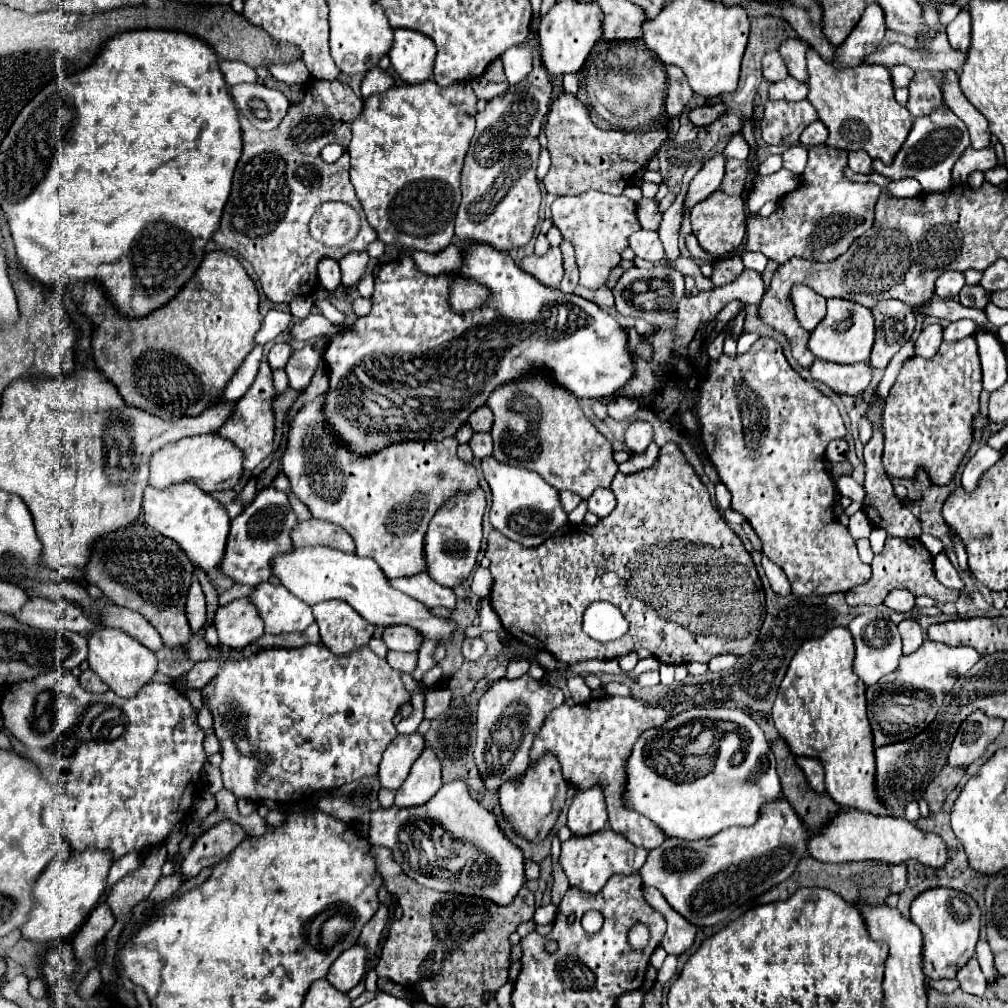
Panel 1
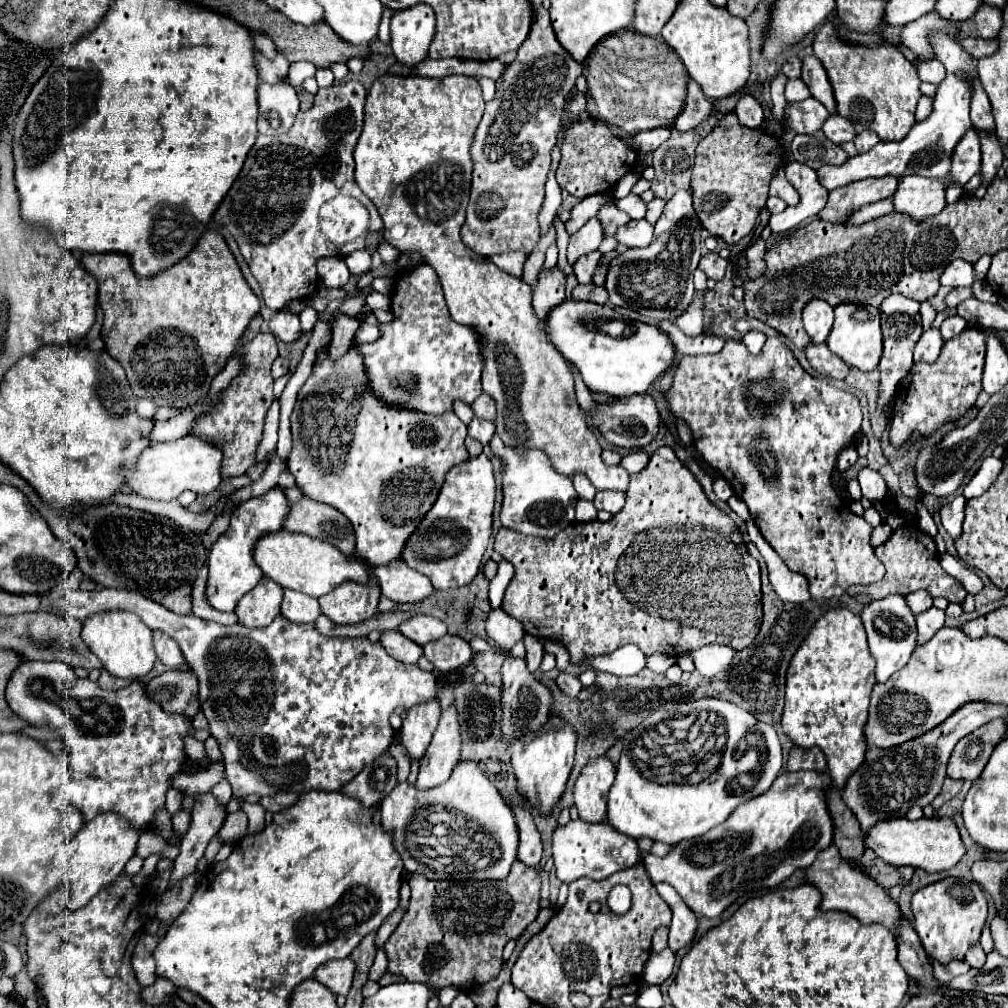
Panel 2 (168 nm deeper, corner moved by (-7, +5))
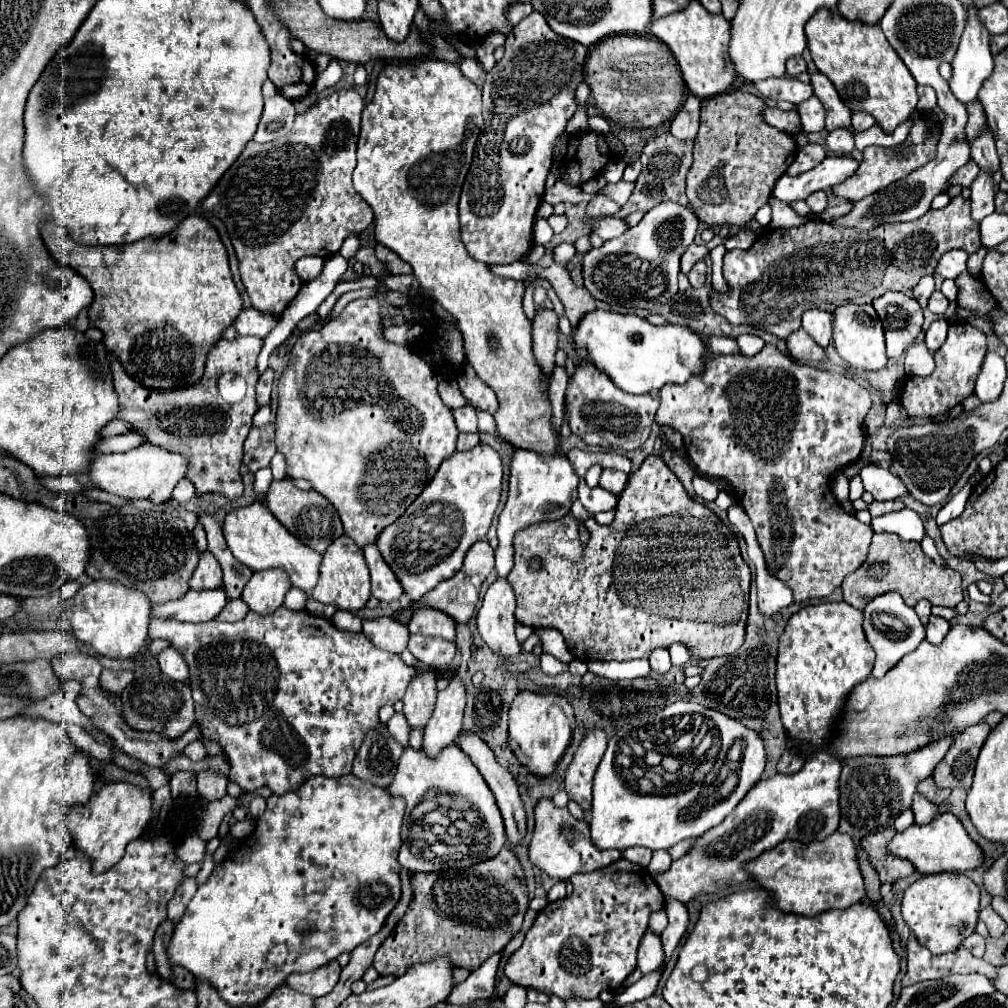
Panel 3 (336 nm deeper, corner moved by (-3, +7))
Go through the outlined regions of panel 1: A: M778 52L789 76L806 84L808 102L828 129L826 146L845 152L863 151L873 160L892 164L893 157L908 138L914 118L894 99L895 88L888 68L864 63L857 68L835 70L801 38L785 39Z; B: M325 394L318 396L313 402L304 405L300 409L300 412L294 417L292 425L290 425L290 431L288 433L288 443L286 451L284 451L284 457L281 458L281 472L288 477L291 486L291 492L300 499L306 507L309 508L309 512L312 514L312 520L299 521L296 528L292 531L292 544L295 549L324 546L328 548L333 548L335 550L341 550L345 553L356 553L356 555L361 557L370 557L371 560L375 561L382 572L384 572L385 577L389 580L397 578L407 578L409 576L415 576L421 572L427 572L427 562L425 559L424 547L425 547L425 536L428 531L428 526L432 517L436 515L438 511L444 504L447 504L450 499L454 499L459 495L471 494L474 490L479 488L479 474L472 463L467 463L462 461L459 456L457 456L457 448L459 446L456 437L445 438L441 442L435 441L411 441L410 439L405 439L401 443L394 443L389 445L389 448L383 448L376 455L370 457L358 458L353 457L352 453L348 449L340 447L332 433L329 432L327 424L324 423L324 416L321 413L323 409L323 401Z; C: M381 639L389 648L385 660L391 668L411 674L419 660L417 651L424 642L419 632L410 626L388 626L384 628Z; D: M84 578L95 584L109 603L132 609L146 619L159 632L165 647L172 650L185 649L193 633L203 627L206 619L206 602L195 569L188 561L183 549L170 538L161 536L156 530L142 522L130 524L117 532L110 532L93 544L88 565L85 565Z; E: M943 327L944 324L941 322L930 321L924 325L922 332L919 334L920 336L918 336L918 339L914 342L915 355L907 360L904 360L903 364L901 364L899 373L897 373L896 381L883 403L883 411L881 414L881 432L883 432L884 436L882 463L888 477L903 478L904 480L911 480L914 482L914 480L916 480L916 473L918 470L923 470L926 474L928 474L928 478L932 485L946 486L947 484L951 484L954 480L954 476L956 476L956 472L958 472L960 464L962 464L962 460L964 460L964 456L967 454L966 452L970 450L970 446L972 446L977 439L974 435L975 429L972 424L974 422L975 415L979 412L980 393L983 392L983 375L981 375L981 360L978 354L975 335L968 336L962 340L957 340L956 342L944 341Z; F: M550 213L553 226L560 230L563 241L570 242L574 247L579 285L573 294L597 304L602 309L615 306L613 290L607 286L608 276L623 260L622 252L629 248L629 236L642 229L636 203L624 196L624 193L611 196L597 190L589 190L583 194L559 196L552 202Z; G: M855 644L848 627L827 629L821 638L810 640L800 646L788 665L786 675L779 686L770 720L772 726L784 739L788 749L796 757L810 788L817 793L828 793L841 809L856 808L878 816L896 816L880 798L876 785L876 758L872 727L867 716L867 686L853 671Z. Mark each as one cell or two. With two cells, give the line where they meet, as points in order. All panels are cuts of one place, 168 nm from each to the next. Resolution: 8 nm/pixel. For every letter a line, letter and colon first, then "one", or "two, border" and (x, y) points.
A: two, border (809, 47), (806, 51), (807, 77), (805, 83)
B: two, border (313, 517), (339, 525), (353, 541), (355, 552)
C: two, border (389, 650), (403, 651), (416, 652)
D: two, border (195, 575), (187, 590), (184, 604), (186, 619), (193, 632)
E: two, border (943, 340), (931, 357), (924, 358), (915, 355)
F: two, border (579, 285), (584, 285), (593, 290), (606, 285)
G: two, border (796, 757), (800, 755), (814, 757), (820, 763), (823, 770), (824, 789), (826, 792)

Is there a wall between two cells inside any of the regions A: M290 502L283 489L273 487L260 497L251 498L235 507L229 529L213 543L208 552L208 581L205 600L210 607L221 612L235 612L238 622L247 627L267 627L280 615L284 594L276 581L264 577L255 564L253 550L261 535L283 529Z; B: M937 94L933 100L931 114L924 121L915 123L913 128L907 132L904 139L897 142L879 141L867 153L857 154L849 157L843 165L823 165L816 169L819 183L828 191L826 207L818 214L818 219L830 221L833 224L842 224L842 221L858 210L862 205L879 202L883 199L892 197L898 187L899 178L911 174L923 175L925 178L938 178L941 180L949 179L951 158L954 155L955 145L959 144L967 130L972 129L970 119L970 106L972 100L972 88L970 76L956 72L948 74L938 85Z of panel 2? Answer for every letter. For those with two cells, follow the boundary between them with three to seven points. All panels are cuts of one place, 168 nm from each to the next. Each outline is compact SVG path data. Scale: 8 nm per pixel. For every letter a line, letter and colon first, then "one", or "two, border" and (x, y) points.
A: two, border (263, 575), (239, 599), (234, 609), (235, 611)
B: two, border (898, 178), (892, 174), (876, 177), (868, 176), (828, 192)

